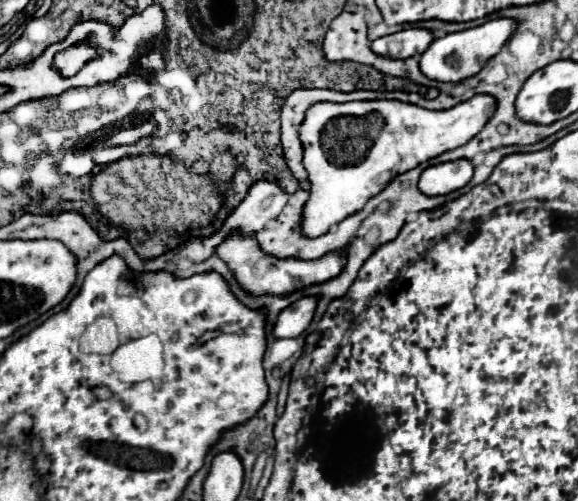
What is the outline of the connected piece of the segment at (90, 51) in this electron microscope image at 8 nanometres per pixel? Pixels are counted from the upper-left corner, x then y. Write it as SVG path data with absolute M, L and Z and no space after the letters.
M81 44L81 46L73 46L67 48L65 52L59 52L55 56L55 66L61 70L63 76L73 76L77 70L83 68L83 64L87 60L91 60L93 56L97 56L99 52L95 48L91 48L89 44Z

